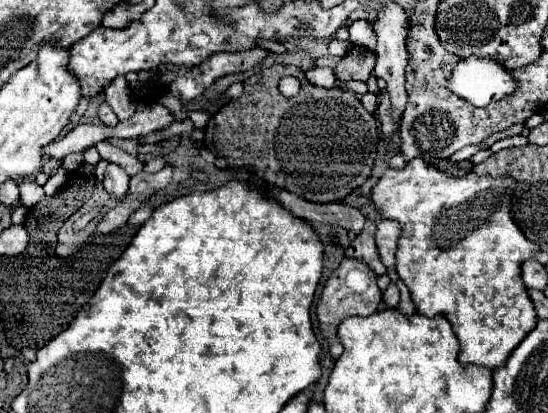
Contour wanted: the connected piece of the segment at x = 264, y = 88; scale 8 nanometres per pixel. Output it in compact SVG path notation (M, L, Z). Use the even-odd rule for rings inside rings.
M272 65L260 75L250 77L244 83L244 95L222 105L204 127L204 147L228 161L228 169L246 169L256 173L270 187L286 189L306 201L334 203L344 199L352 189L360 187L374 165L378 141L378 121L370 115L354 93L344 89L324 89L306 81L304 71L294 65ZM286 75L300 79L300 93L296 97L284 97L278 91L278 81Z

